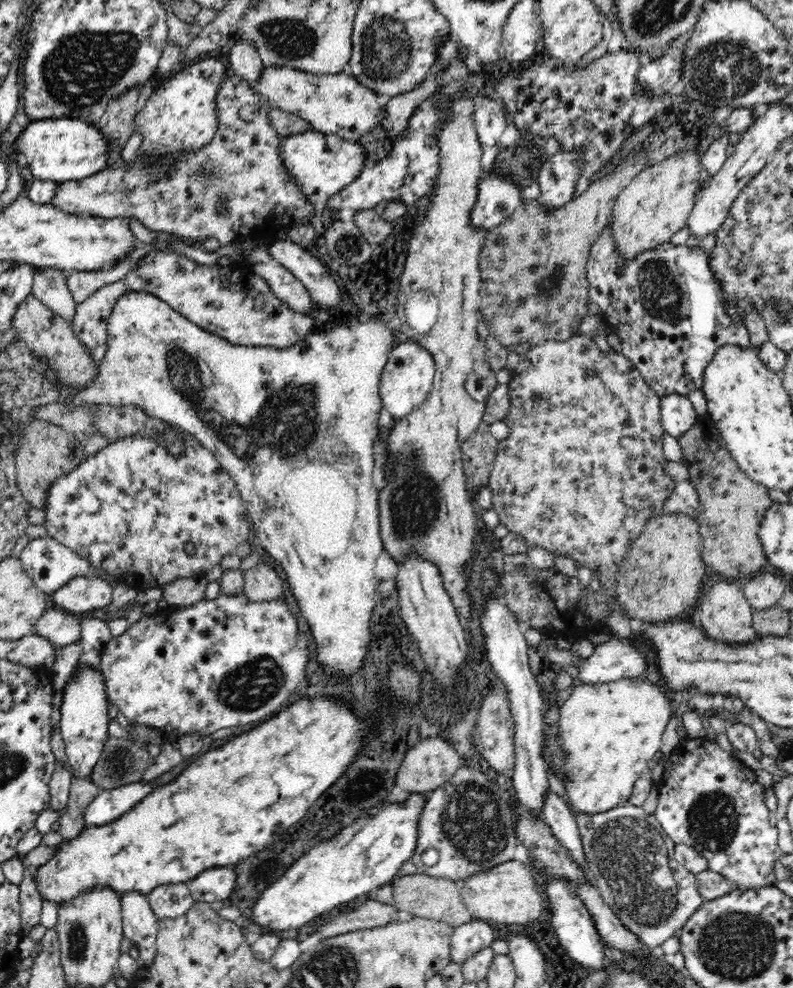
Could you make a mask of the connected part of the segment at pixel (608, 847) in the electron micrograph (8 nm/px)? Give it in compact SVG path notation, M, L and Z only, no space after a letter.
M628 805L596 814L574 808L572 814L603 901L648 950L658 951L704 902L695 874L675 859L674 841L642 807Z

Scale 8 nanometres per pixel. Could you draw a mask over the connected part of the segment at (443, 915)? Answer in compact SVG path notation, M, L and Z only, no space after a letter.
M417 873L402 875L392 881L393 902L397 910L410 912L415 918L422 917L428 920L442 921L452 927L462 925L476 919L464 905L460 892L460 884L448 878L434 878Z

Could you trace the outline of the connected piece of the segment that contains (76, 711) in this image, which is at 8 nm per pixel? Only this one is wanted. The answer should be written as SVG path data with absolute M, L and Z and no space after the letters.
M77 667L75 675L59 694L61 718L59 729L65 742L68 770L72 777L90 779L94 767L101 760L108 740L108 698L106 685L99 668Z

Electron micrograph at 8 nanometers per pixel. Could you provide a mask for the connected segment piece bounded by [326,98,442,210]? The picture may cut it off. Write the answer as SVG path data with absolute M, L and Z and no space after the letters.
M426 99L414 116L408 121L408 132L404 134L402 140L393 141L390 154L379 160L373 166L365 166L361 175L346 188L334 195L327 202L330 209L342 210L342 208L352 208L352 210L375 209L384 200L402 200L409 205L414 204L418 198L424 194L432 192L432 184L436 172L438 172L438 146L433 135L440 128L440 117L438 111L434 109L436 99Z

